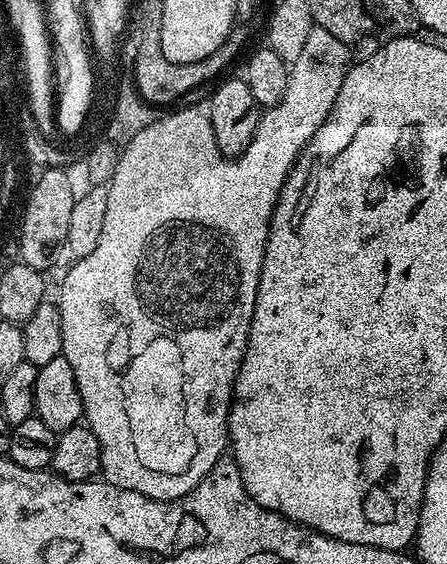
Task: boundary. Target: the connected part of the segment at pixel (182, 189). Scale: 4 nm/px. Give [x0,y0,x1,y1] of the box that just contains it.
[56,26,352,499]

